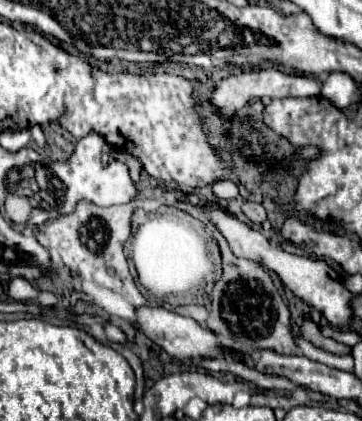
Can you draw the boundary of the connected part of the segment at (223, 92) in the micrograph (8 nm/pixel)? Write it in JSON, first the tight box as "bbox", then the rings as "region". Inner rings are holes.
{"bbox":[212,69,320,117],"region":[[[264,69],[242,75],[230,75],[228,79],[222,79],[212,93],[212,103],[224,117],[230,117],[236,109],[244,107],[252,97],[316,97],[316,95],[320,95],[320,83],[314,77],[288,75],[278,69]]]}

